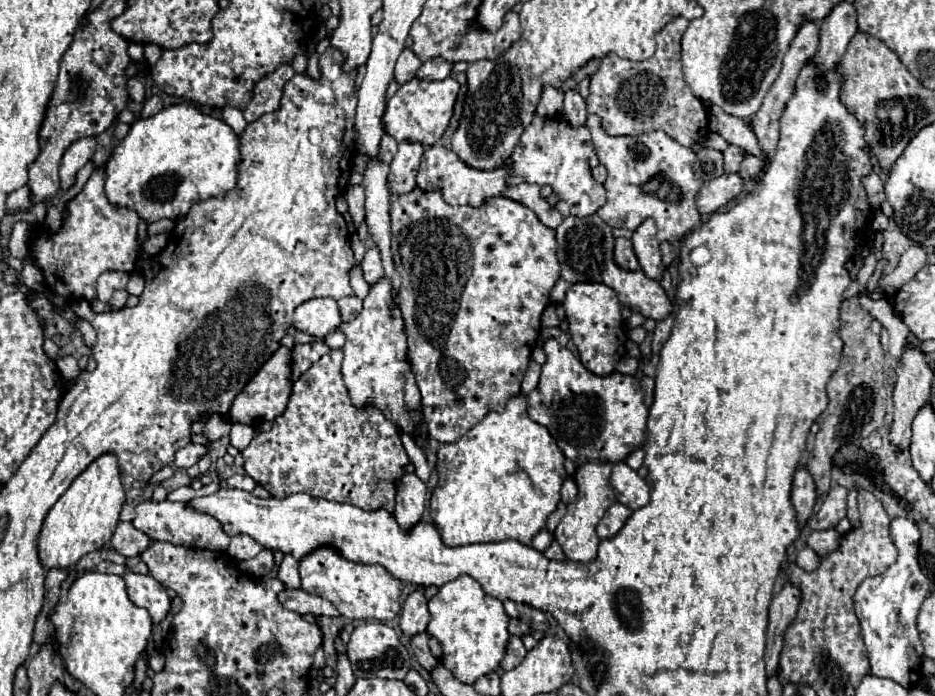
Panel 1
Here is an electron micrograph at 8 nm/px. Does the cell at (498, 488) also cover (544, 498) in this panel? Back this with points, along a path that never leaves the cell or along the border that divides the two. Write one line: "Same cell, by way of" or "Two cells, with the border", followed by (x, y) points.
Same cell, by way of (508, 494), (531, 494), (544, 501)

